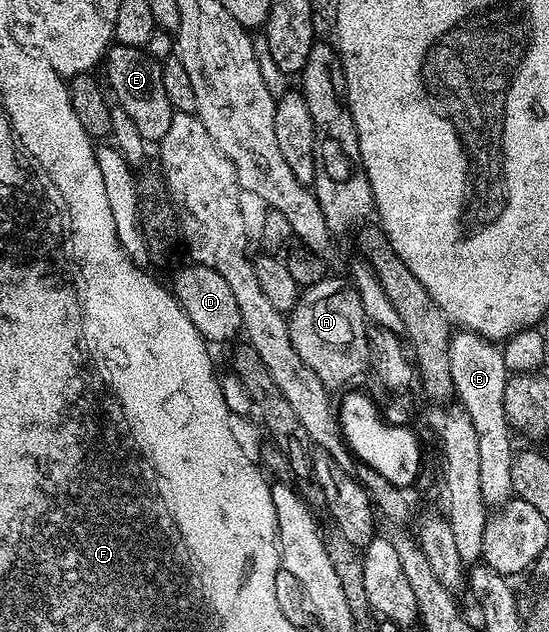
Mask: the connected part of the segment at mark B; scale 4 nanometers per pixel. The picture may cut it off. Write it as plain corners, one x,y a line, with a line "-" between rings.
455,331
451,334
449,343
449,365
451,367
451,378
455,384
454,396
458,404
468,413
473,421
474,430
477,431
478,450
481,461
481,495
487,507
503,507
512,500
511,472
516,454
511,453
511,436
513,430
505,415
505,387
509,371
505,367
503,350
496,342
489,341
479,333
470,331

